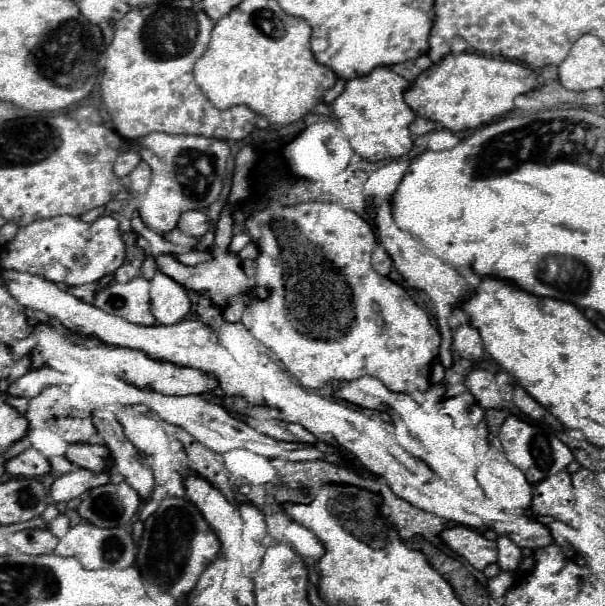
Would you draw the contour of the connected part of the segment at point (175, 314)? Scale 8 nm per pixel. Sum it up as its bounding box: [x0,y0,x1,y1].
[151,273,189,325]

